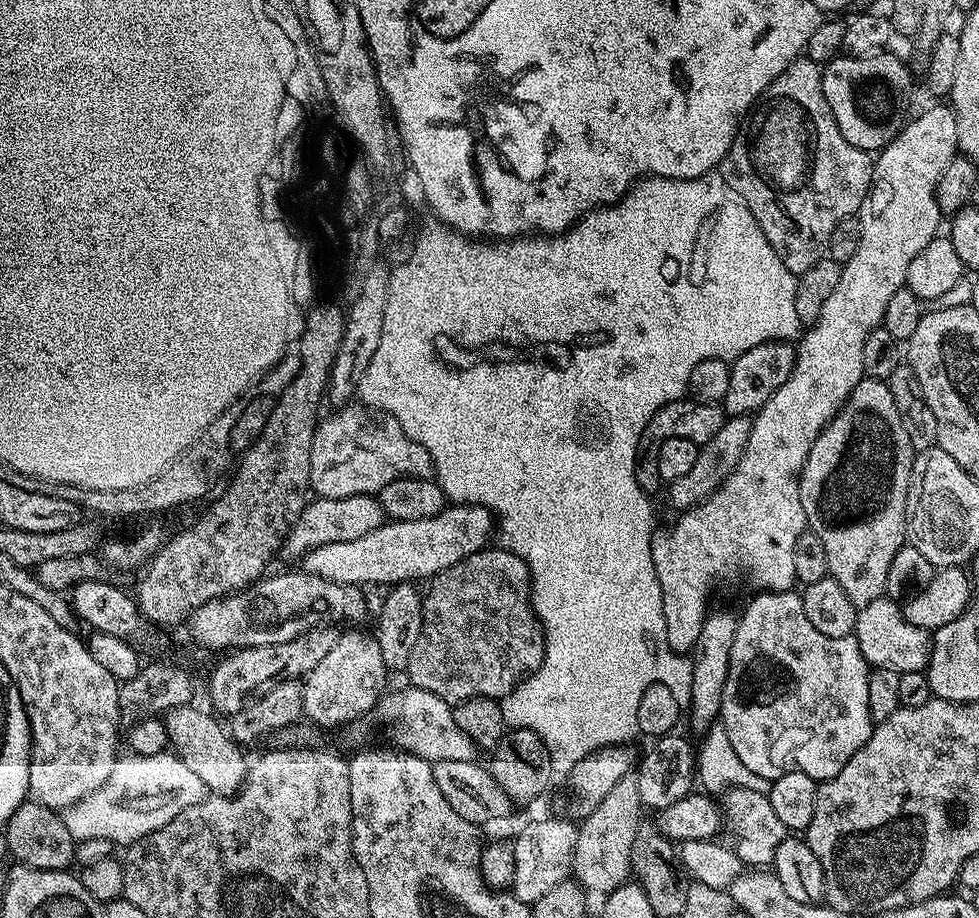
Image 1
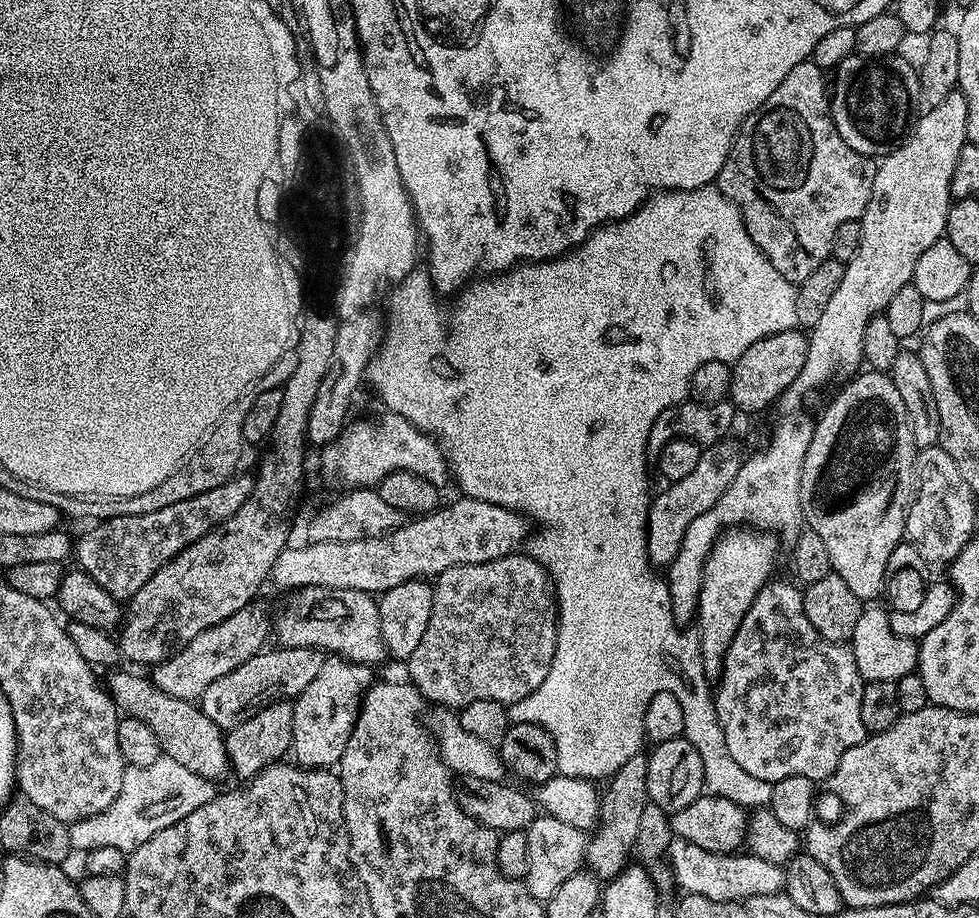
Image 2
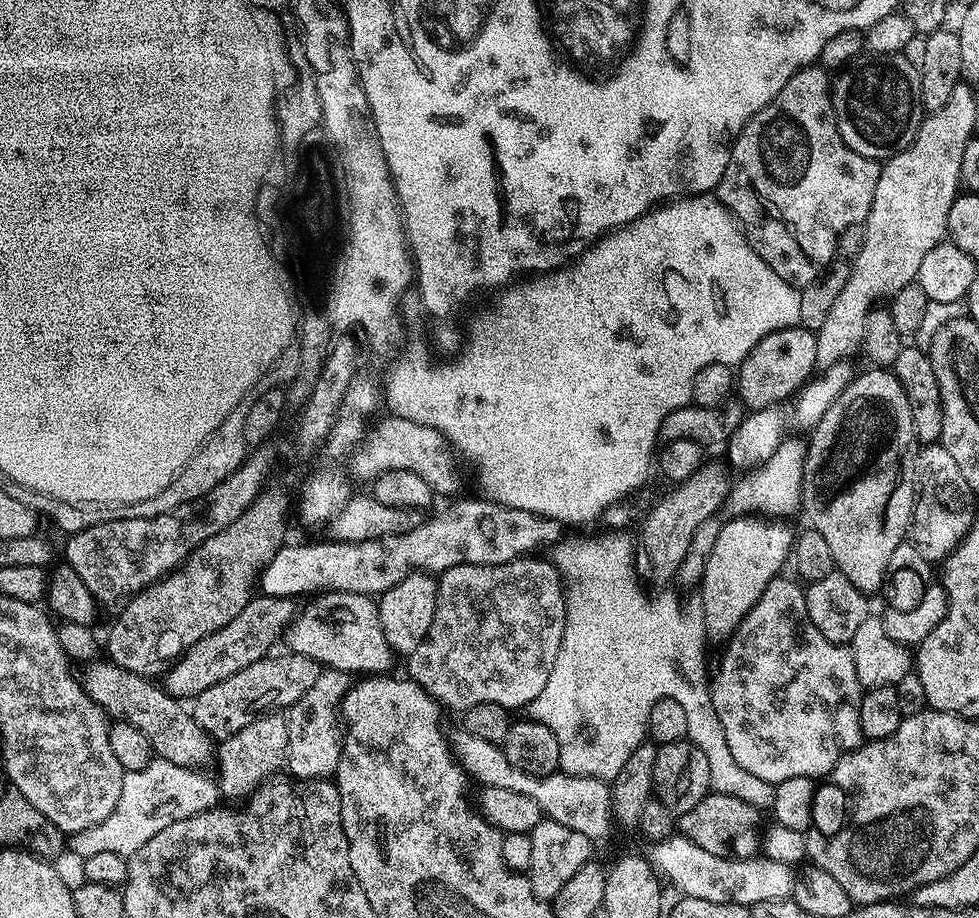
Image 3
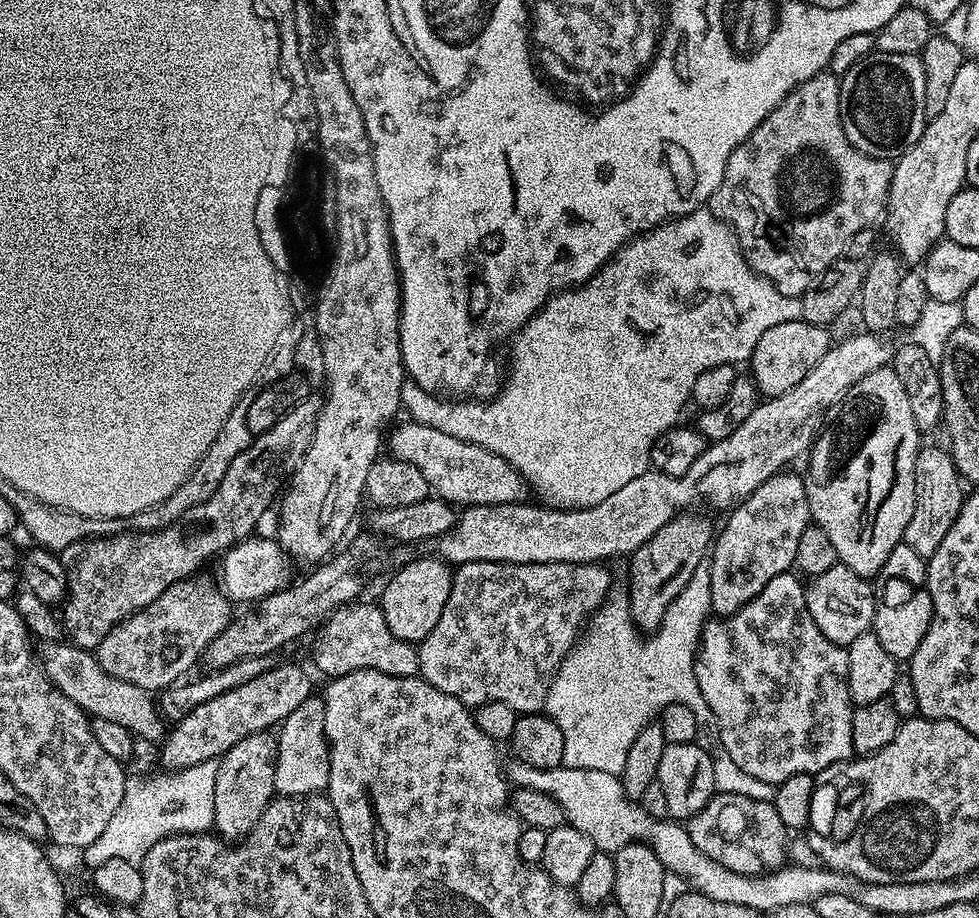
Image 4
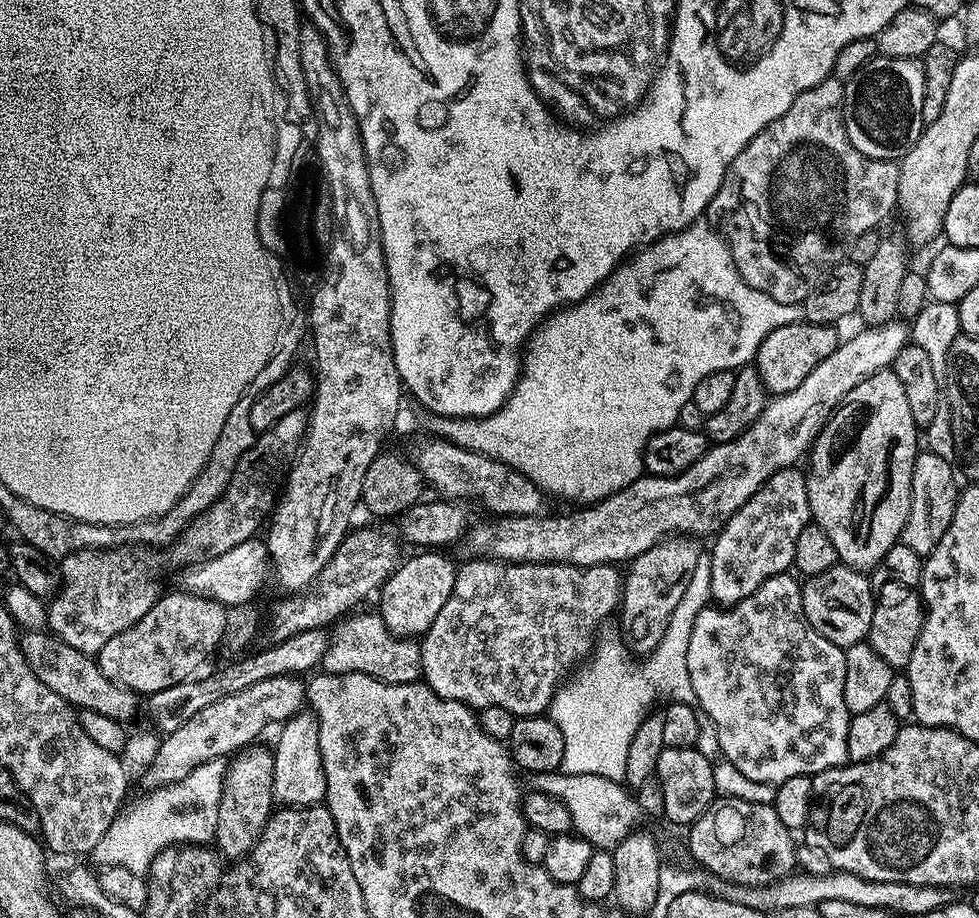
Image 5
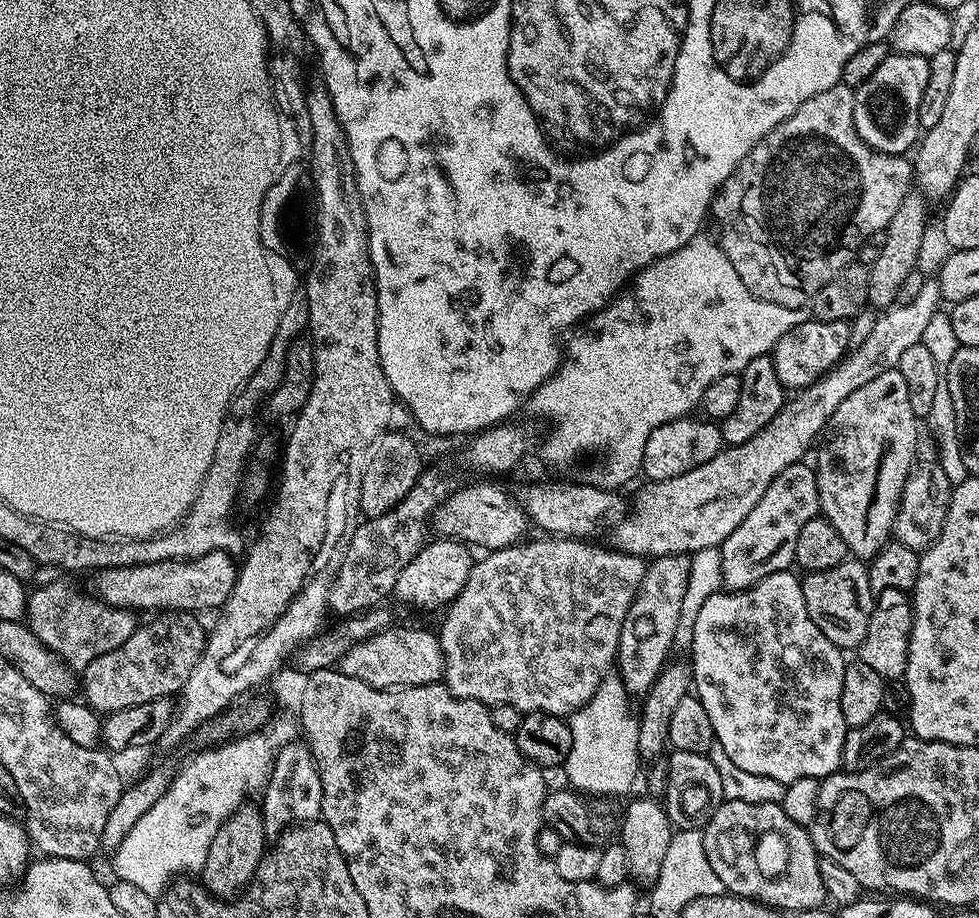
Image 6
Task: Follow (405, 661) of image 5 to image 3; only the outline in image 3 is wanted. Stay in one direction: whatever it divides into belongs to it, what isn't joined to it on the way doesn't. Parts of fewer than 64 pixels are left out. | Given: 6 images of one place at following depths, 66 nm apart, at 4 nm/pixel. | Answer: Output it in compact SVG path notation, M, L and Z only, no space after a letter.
M327 591L321 595L320 601L303 612L288 626L286 641L293 653L310 658L316 664L333 672L349 674L388 674L393 671L392 663L398 660L397 653L392 651L390 642L386 642L386 634L382 634L380 606L373 597L354 594L353 592Z

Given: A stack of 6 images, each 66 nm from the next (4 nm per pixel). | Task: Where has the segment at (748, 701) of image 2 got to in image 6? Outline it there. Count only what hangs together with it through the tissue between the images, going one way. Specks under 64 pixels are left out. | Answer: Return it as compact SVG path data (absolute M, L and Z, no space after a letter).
M795 571L775 572L762 578L752 588L743 588L740 592L721 590L702 605L698 610L698 618L692 621L690 639L692 639L692 682L694 695L706 706L706 714L710 714L710 726L716 735L715 743L724 751L731 767L737 772L744 772L748 776L759 776L761 780L776 780L785 786L793 784L798 778L814 778L820 780L831 776L833 772L841 771L842 746L846 725L840 709L842 686L844 685L844 669L846 667L845 653L818 626L814 626L814 618L810 618L810 610L806 610L806 598L801 577Z

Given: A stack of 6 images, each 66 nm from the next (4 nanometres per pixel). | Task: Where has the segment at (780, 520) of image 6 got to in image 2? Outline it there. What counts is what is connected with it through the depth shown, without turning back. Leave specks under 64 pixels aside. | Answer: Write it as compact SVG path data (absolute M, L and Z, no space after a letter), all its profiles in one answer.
M737 526L727 529L708 551L694 617L694 628L699 635L702 650L702 666L708 681L719 681L726 650L730 650L730 642L734 642L734 634L738 634L742 618L746 618L762 586L773 579L772 571L776 568L779 543L781 541L767 530Z

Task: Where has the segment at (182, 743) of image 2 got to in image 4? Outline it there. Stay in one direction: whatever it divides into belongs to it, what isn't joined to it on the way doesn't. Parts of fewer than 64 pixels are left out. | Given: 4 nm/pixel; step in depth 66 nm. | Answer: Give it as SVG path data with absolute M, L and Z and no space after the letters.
M63 639L45 640L39 645L38 659L52 684L62 690L72 702L79 704L89 717L106 722L118 722L118 726L126 726L126 730L130 730L132 735L141 741L160 742L165 739L166 721L160 715L153 693L134 686L134 682L122 682L122 678L106 674L106 670L102 670L91 651Z

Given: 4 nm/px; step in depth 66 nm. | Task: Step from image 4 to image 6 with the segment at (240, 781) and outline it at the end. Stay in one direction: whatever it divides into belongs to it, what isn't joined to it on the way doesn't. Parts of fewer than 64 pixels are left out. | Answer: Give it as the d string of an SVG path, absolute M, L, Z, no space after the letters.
M240 807L228 819L210 842L210 850L206 854L206 862L202 869L202 882L209 893L219 896L221 900L229 902L237 899L256 878L256 871L264 861L266 851L266 837L264 834L264 817L259 807Z

